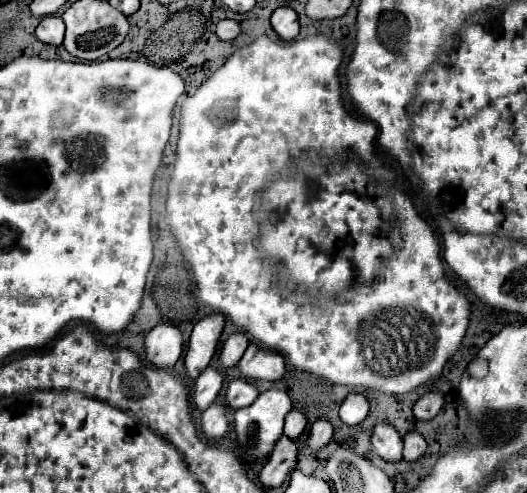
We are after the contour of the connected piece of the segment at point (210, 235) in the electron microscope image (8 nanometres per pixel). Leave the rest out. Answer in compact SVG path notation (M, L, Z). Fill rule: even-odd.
M321 32L313 36L305 36L305 38L293 38L289 42L281 38L271 38L265 34L253 40L251 44L239 48L237 52L233 52L225 60L225 64L219 70L215 70L199 86L199 90L181 104L181 112L179 112L181 134L179 134L179 144L177 144L177 160L175 160L171 180L169 180L169 192L167 192L167 202L165 202L167 220L169 220L173 236L183 236L175 240L181 250L181 256L193 270L193 280L197 284L197 300L209 306L213 312L229 318L233 326L237 328L237 332L245 332L251 338L255 338L263 348L283 354L297 370L311 372L333 384L343 384L343 386L351 386L357 390L369 388L369 390L377 390L383 394L401 396L437 378L443 372L445 364L459 350L461 340L465 338L469 316L471 316L471 304L445 276L437 233L419 216L409 195L395 187L394 183L399 176L398 168L387 167L391 162L389 160L387 163L385 154L375 156L375 151L377 154L383 154L377 149L377 145L375 147L377 126L371 120L361 120L353 116L345 108L343 98L341 98L339 72L337 72L343 62L343 56L345 56L343 46L333 36L327 36ZM353 282L367 284L367 286L363 288L355 284L347 288L345 292L341 292L345 286Z

